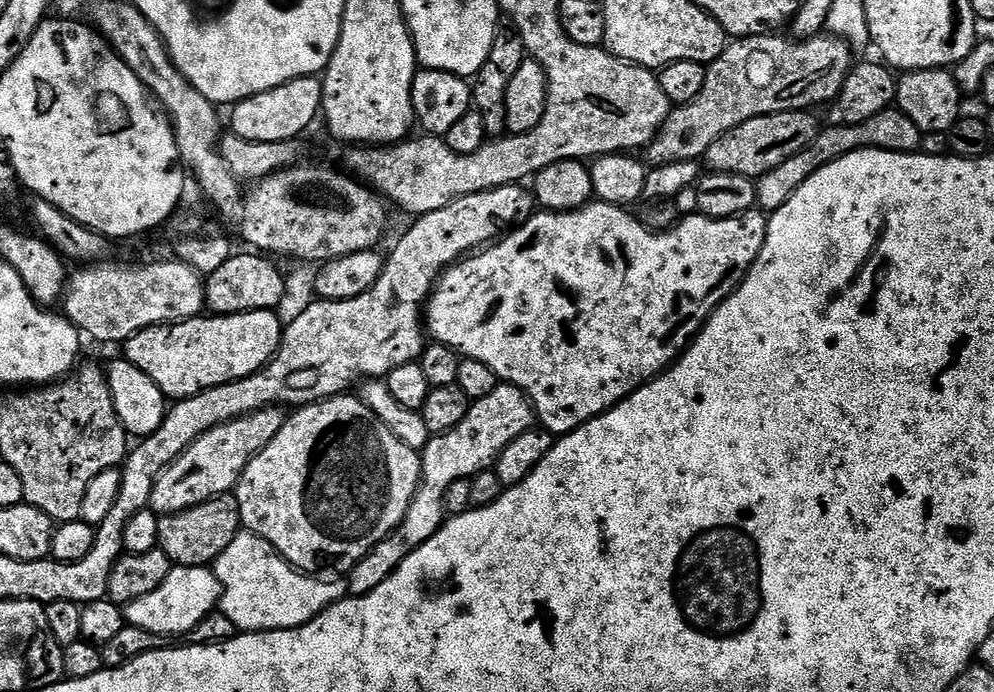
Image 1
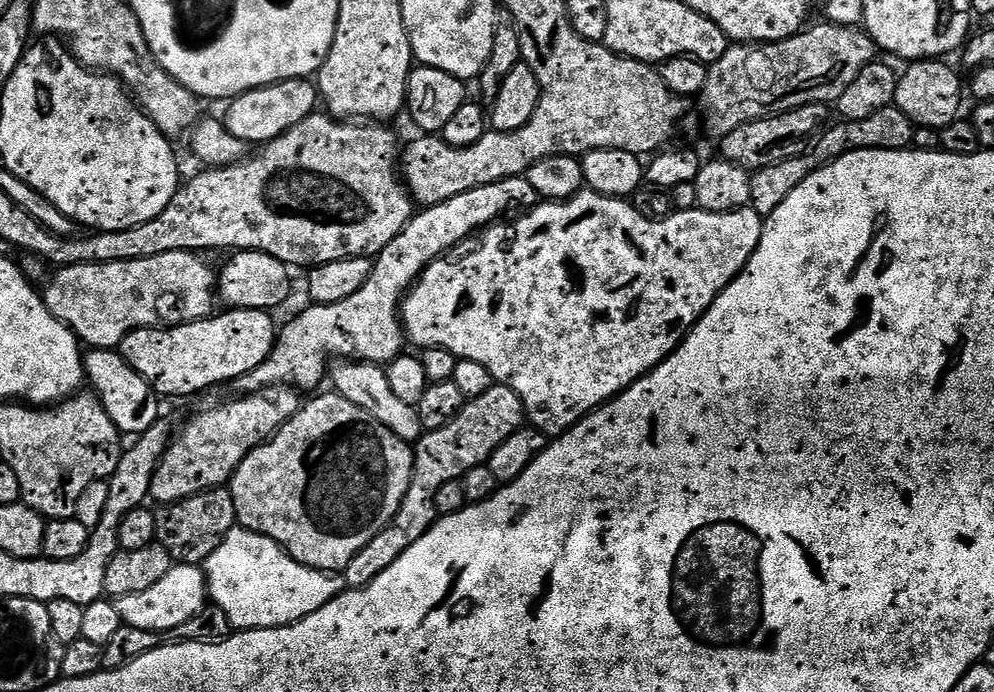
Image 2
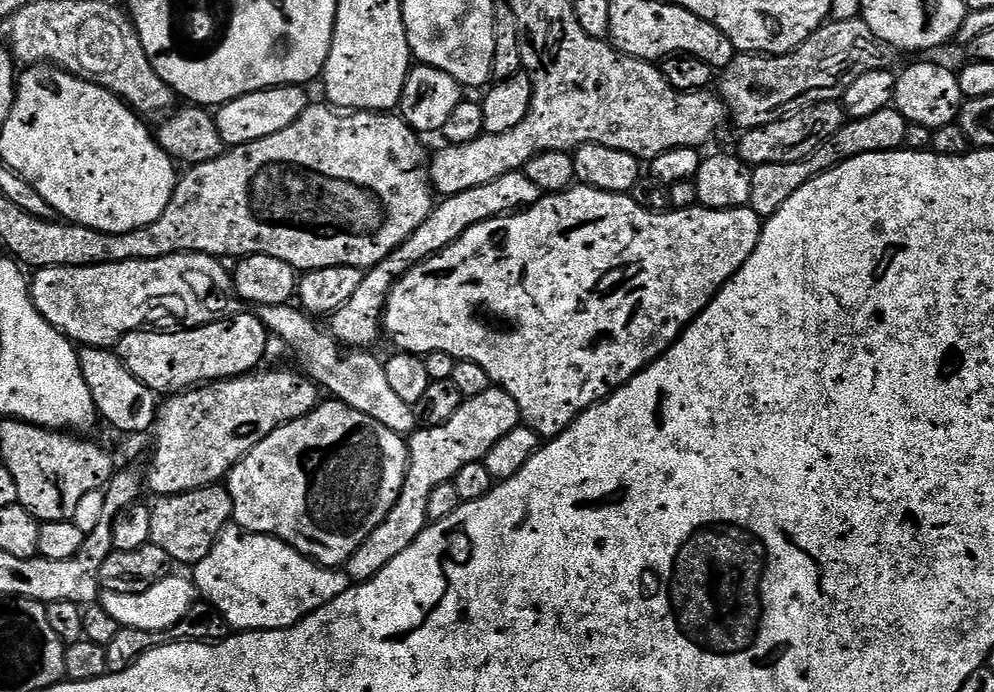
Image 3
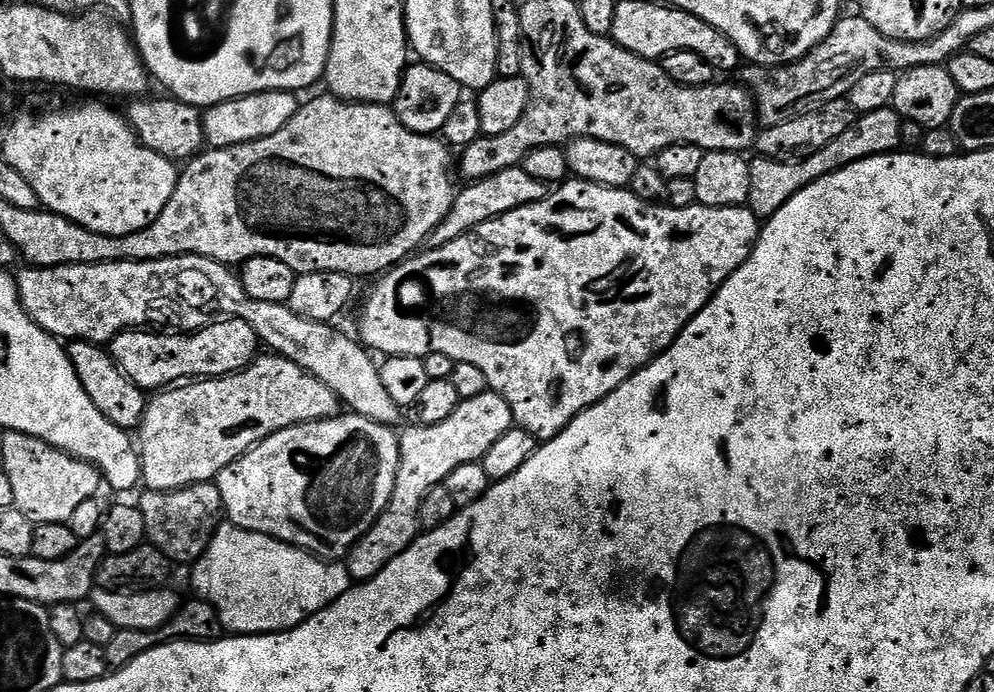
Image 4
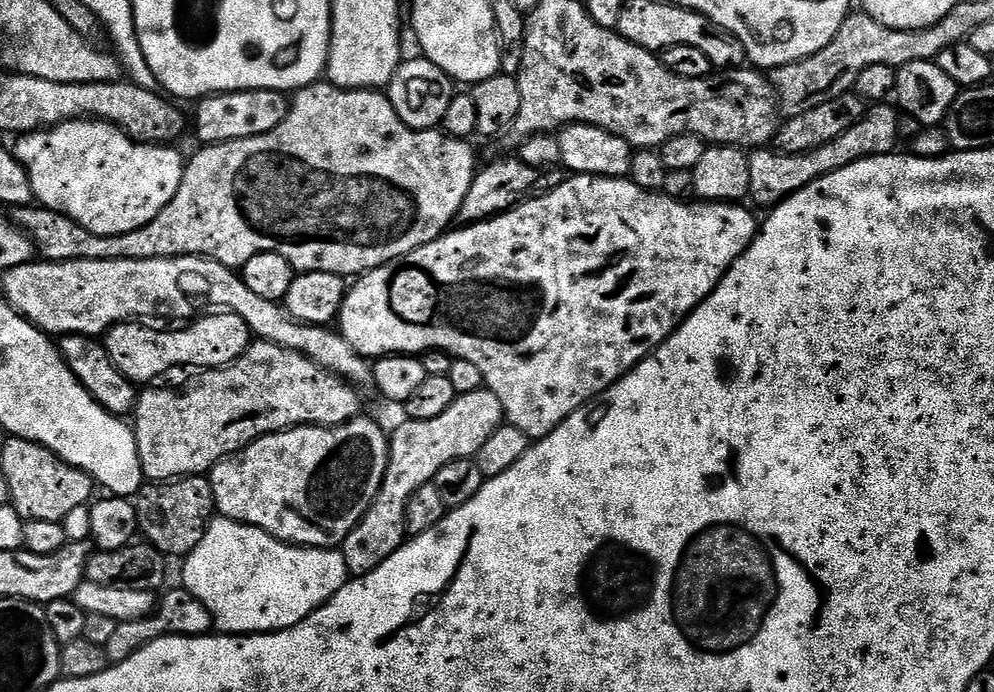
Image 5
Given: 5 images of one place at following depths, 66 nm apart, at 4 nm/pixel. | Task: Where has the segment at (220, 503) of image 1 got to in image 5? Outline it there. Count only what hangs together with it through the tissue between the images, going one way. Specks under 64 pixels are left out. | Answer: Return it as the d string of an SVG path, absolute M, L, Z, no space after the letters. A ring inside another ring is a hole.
M204 474L181 476L179 480L167 482L146 482L137 490L134 503L138 514L138 522L140 523L139 535L168 558L173 558L172 556L183 558L192 553L194 548L198 546L198 542L202 542L202 534L206 534L208 524L217 515L212 482Z

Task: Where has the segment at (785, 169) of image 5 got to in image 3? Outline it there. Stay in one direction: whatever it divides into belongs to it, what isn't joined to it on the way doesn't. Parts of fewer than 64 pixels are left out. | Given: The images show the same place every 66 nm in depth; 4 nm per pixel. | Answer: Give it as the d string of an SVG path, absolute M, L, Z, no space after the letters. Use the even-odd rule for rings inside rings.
M895 106L886 110L878 110L878 114L870 114L870 118L849 119L822 146L818 146L806 158L798 162L778 162L777 164L758 164L752 168L750 178L750 202L747 207L753 208L761 218L774 215L806 182L820 176L823 172L837 168L842 162L850 158L858 158L862 154L874 154L875 152L895 152L904 148L906 142L906 130L909 122Z

